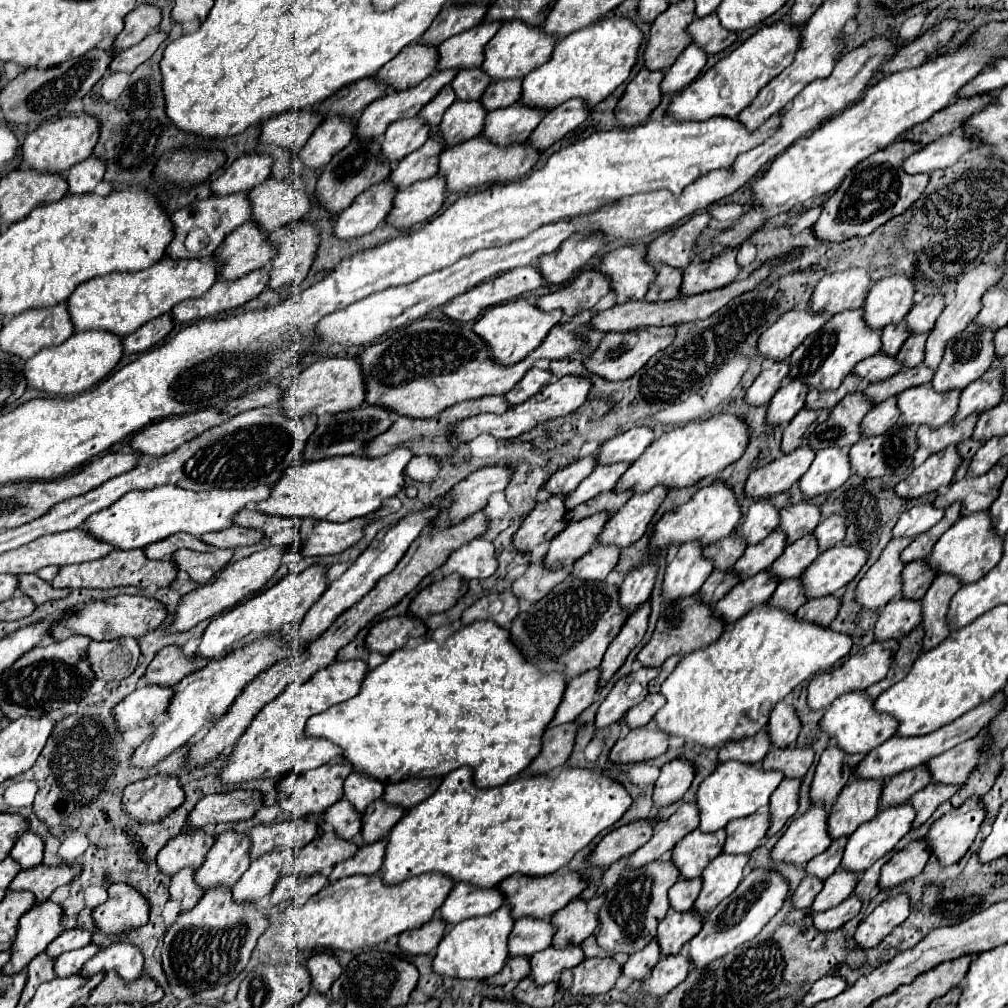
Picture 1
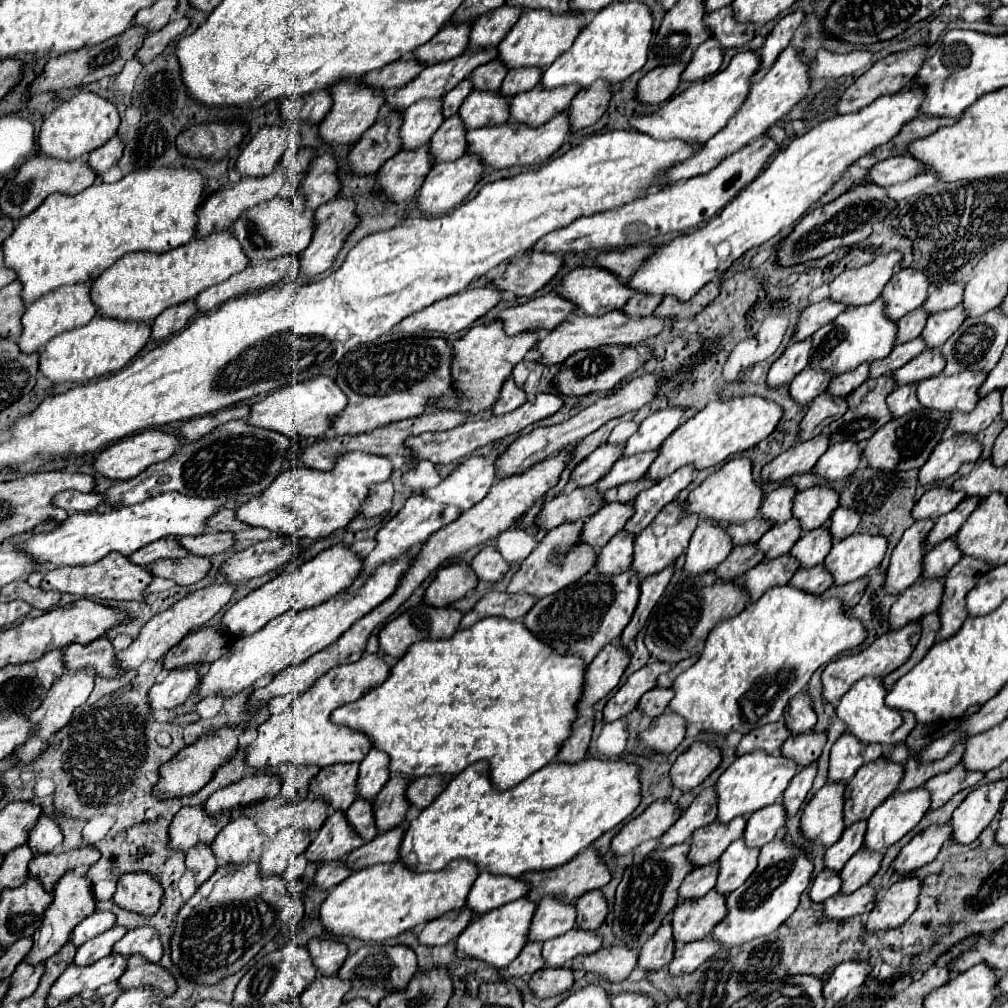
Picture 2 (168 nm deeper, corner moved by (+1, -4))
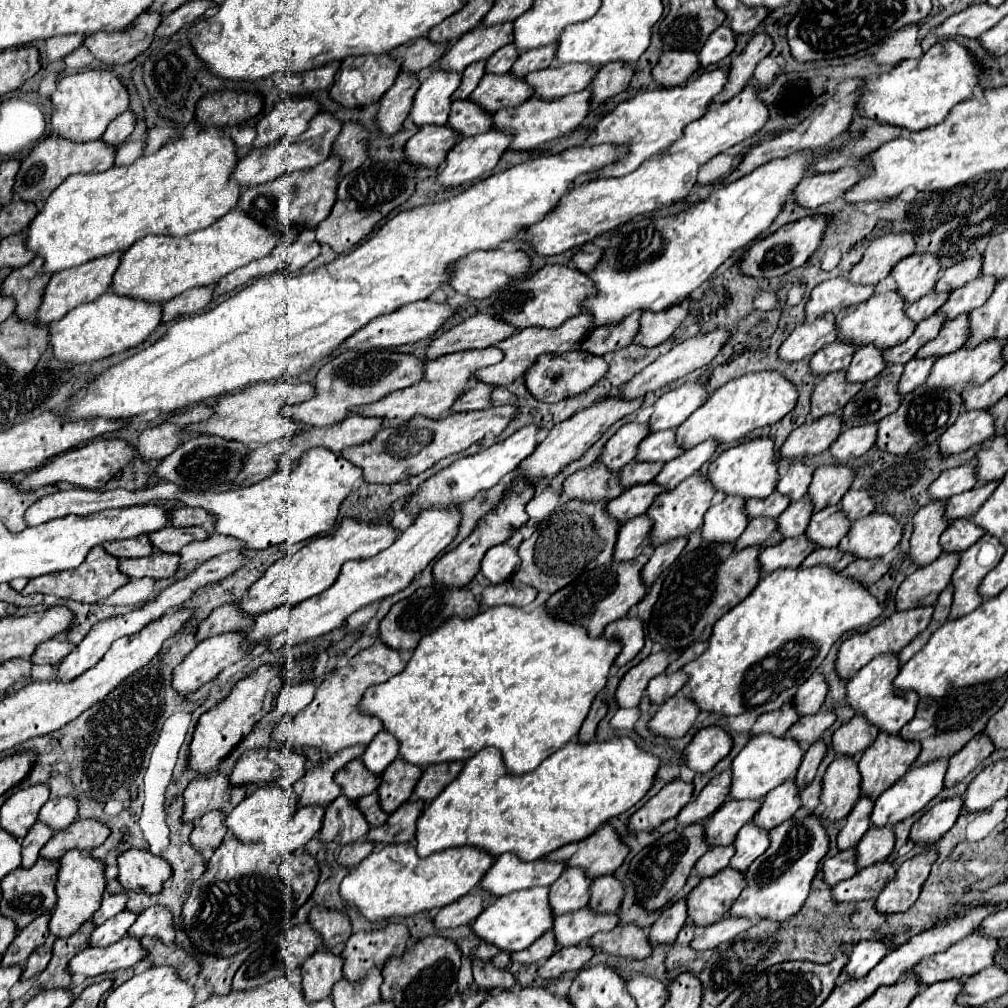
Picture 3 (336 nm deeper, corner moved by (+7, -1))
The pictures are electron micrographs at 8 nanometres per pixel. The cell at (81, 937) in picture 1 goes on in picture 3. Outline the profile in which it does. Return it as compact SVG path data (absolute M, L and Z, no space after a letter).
M126 891L114 893L114 895L104 895L102 905L100 905L100 909L94 913L92 921L94 921L96 925L102 925L104 921L108 921L108 919L112 919L114 915L118 915L120 911L124 911L124 909L126 909L126 901L128 901L128 893L126 893Z

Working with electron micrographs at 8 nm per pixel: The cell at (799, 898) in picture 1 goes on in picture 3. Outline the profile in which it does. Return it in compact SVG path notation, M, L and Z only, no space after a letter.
M850 847L850 849L844 849L838 855L824 861L824 869L822 869L824 881L830 883L830 887L834 887L836 883L840 883L844 879L850 879L858 871L854 853L856 853L856 849Z

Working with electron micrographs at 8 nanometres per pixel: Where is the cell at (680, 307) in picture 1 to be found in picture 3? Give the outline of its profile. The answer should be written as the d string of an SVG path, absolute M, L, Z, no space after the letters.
M578 315L578 317L572 317L568 319L564 325L556 327L556 329L542 329L542 327L528 327L528 329L522 329L514 335L510 335L508 339L496 343L494 347L502 349L504 353L504 359L498 363L498 365L492 365L492 367L486 367L486 369L480 369L474 373L474 377L482 383L488 383L488 385L510 385L512 381L520 379L524 373L526 373L526 367L530 367L530 363L534 363L534 359L542 353L564 353L564 351L576 351L578 349L578 343L582 343L580 339L584 339L586 335L590 333L590 319L586 319L586 315Z

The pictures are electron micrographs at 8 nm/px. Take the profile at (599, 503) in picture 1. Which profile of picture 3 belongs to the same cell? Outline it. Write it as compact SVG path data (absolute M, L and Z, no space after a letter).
M630 461L622 471L620 471L620 479L624 487L632 487L638 483L650 483L654 481L654 477L662 471L664 463L662 461Z

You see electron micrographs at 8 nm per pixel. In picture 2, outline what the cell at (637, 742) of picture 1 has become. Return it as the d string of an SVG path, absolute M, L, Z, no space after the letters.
M664 712L658 716L650 728L638 734L638 742L656 750L656 752L672 752L684 738L686 724L680 716Z

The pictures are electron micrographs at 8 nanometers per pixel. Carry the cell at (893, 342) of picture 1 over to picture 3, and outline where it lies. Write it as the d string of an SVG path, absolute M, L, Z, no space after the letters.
M928 293L928 295L924 295L922 299L914 301L914 303L906 309L906 313L908 313L908 317L910 317L912 321L920 323L920 321L926 319L928 315L936 313L936 311L946 303L948 297L950 297L950 293Z

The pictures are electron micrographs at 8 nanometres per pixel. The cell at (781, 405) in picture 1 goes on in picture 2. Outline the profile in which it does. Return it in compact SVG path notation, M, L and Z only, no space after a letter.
M802 370L790 382L790 398L798 406L808 406L818 394L822 394L832 380L832 374L824 374L820 370Z

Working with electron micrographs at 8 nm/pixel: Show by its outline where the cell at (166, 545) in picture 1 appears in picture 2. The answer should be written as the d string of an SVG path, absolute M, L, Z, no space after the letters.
M164 538L160 542L152 542L152 546L144 546L144 550L132 554L130 560L140 566L150 566L160 558L184 558L188 554L190 552L176 538Z

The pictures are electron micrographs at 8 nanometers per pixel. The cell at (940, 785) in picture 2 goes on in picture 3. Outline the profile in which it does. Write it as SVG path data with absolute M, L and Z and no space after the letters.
M978 733L970 743L966 743L966 747L962 751L958 751L954 757L950 757L944 785L952 787L958 781L962 781L976 765L980 765L986 757L990 757L990 753L994 749L996 747L994 747L992 739L986 733Z

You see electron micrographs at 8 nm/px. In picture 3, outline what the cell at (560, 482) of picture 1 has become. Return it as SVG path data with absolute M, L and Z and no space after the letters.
M626 423L612 435L598 457L610 471L620 471L626 463L630 463L638 455L638 443L650 435L648 423Z

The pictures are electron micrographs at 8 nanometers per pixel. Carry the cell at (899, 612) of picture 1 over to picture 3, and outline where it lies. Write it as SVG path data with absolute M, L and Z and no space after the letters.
M942 553L934 563L918 567L900 585L896 593L896 609L910 609L922 605L934 605L938 595L950 583L952 573L958 567L960 553Z

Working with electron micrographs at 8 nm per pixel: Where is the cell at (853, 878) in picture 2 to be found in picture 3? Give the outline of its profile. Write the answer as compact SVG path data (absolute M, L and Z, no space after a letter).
M870 827L856 845L858 867L868 867L884 861L894 849L894 827Z

